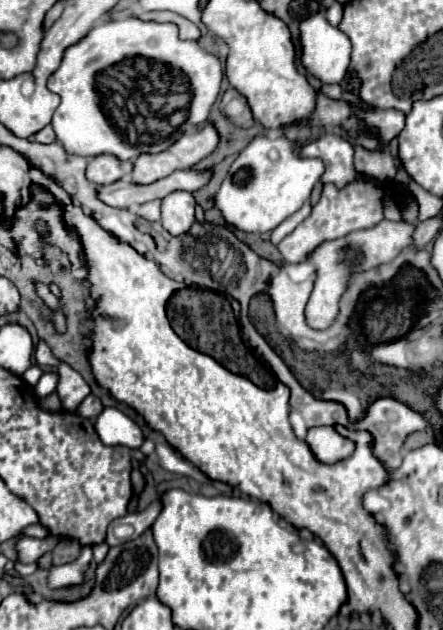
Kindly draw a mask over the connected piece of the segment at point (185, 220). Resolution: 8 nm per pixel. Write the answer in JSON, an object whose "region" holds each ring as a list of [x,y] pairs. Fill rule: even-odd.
{"region":[[[184,190],[170,192],[162,198],[162,226],[174,236],[186,234],[194,224],[194,196]]]}

